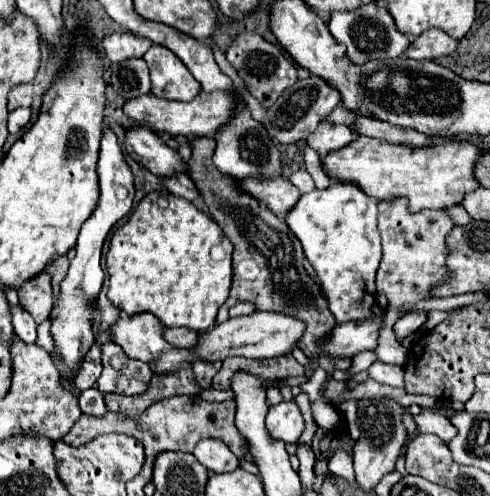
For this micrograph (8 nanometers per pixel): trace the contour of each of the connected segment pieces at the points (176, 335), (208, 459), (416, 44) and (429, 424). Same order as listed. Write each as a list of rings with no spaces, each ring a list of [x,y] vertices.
[[[165,329],[165,339],[171,341],[177,349],[195,349],[197,347],[197,341],[199,341],[199,333],[193,331],[193,329]]]
[[[201,439],[197,443],[197,447],[193,449],[193,455],[211,473],[227,473],[227,471],[235,471],[239,467],[239,459],[223,441]]]
[[[429,29],[413,39],[411,47],[407,49],[407,57],[417,59],[417,61],[437,59],[437,57],[451,55],[457,49],[457,45],[459,45],[459,41],[445,35],[441,29]]]
[[[421,411],[419,415],[415,415],[415,423],[421,433],[433,433],[443,443],[449,443],[457,435],[457,427],[447,417],[435,411]]]

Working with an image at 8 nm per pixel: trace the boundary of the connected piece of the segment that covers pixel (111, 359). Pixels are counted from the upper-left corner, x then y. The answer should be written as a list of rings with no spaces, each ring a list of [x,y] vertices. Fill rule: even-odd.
[[[115,343],[103,345],[103,373],[97,381],[101,393],[137,395],[145,391],[153,371],[137,359],[125,357],[125,351]]]

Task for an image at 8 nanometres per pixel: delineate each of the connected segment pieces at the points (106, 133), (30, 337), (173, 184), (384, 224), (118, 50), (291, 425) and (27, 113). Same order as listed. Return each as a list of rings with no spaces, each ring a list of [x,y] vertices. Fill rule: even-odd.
[[[107,119],[103,121],[101,129],[103,129],[103,139],[101,139],[101,151],[99,151],[99,165],[97,165],[101,197],[99,197],[97,209],[93,211],[89,221],[85,221],[85,225],[81,227],[79,239],[77,239],[77,255],[71,261],[69,273],[61,283],[61,295],[55,301],[55,307],[51,311],[51,317],[53,317],[51,333],[53,333],[53,339],[57,341],[57,353],[63,357],[63,363],[59,363],[57,359],[53,359],[53,363],[57,365],[57,369],[61,373],[61,381],[63,381],[65,389],[69,389],[67,377],[75,375],[75,371],[77,371],[77,361],[81,361],[81,357],[89,351],[89,345],[95,341],[95,335],[91,331],[91,321],[93,321],[91,307],[103,285],[101,249],[103,249],[105,237],[111,231],[111,227],[131,211],[133,195],[135,195],[131,167],[127,165],[119,139],[111,131],[111,125]]]
[[[3,287],[5,295],[7,295],[7,301],[11,303],[11,311],[13,311],[13,327],[15,327],[15,333],[21,341],[25,343],[35,343],[37,341],[37,331],[35,331],[35,321],[29,313],[25,313],[17,301],[17,289],[13,287]]]
[[[179,173],[177,177],[167,179],[165,187],[167,187],[169,193],[173,193],[177,197],[183,197],[187,201],[195,201],[197,197],[201,197],[199,191],[197,191],[197,187],[195,187],[195,183],[191,181],[191,177],[187,173]]]
[[[395,197],[389,201],[379,201],[377,225],[383,243],[383,259],[377,269],[377,291],[389,299],[389,309],[383,315],[383,327],[379,331],[379,343],[375,353],[377,359],[383,363],[403,367],[407,361],[408,350],[397,340],[391,329],[395,321],[405,315],[401,307],[413,309],[417,301],[431,299],[431,291],[449,279],[449,269],[445,267],[449,247],[445,239],[455,223],[445,209],[423,209],[419,213],[411,213],[407,207],[407,199]]]
[[[113,33],[103,39],[103,53],[105,53],[105,59],[109,59],[111,63],[143,57],[149,47],[151,47],[149,39],[143,39],[133,33]]]
[[[295,399],[291,401],[281,401],[273,407],[269,407],[267,413],[267,429],[273,437],[285,441],[285,443],[297,443],[305,429],[305,419],[301,415],[299,405]]]
[[[19,107],[13,113],[9,113],[9,133],[19,133],[25,129],[31,121],[31,109],[29,107]]]

